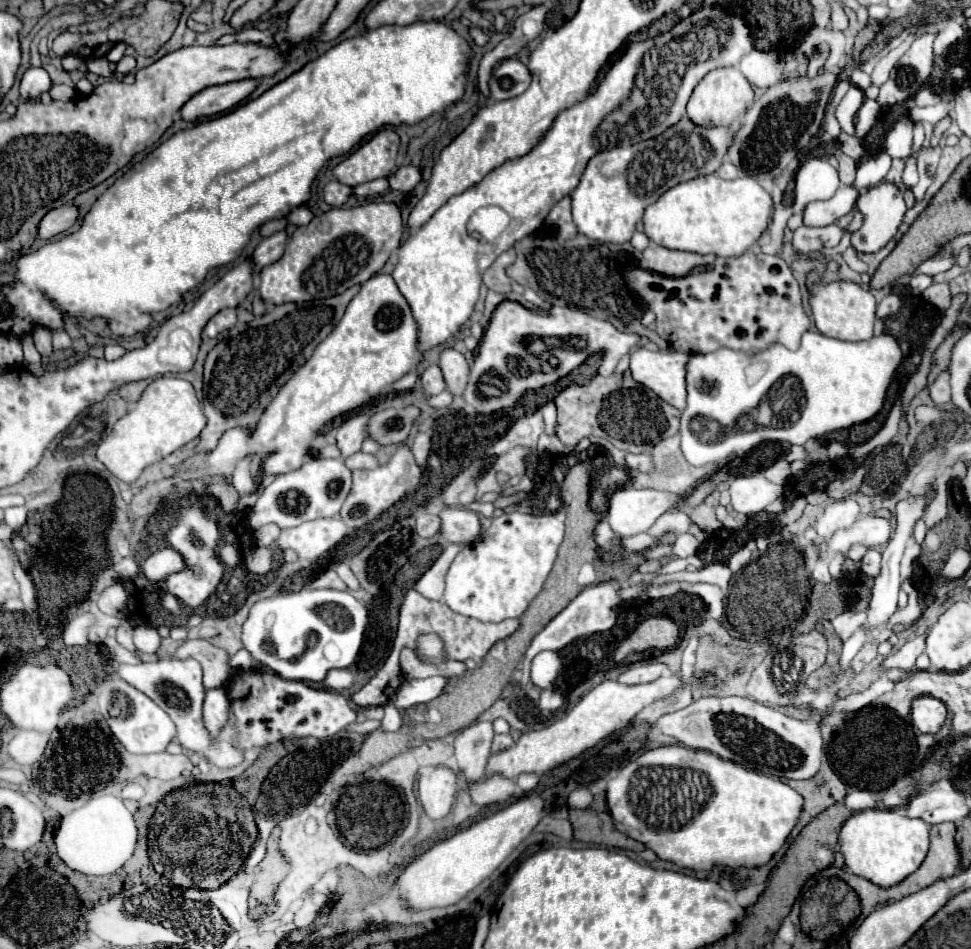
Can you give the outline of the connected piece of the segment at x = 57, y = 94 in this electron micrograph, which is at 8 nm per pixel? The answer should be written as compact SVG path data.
M53 85L49 95L55 101L71 101L71 99L75 99L75 89L69 87L69 85Z

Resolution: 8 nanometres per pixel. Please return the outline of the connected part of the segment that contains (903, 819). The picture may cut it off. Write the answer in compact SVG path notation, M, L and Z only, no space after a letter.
M865 809L843 823L837 851L843 855L851 873L865 877L879 887L891 887L923 863L929 851L929 825L893 809Z

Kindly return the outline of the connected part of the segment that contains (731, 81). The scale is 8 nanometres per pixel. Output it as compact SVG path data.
M723 67L707 73L707 77L703 77L703 81L695 87L687 105L687 115L695 125L703 127L731 125L741 113L749 109L751 103L753 103L751 83L743 77L743 73L737 67Z

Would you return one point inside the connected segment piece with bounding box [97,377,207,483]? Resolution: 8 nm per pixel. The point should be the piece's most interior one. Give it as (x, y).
(168, 415)

